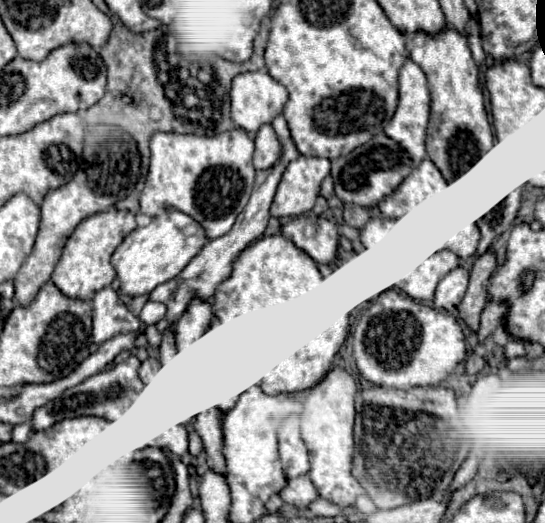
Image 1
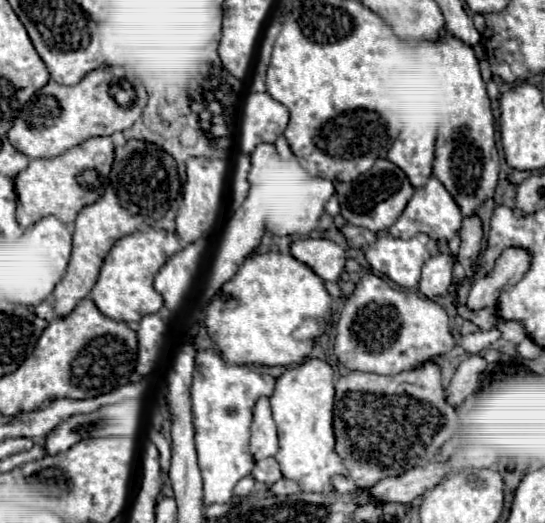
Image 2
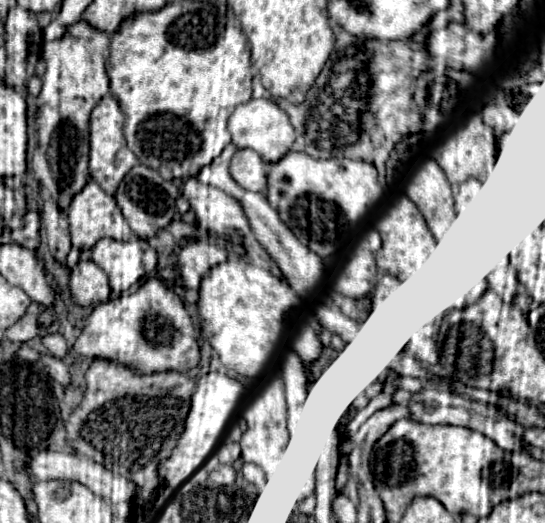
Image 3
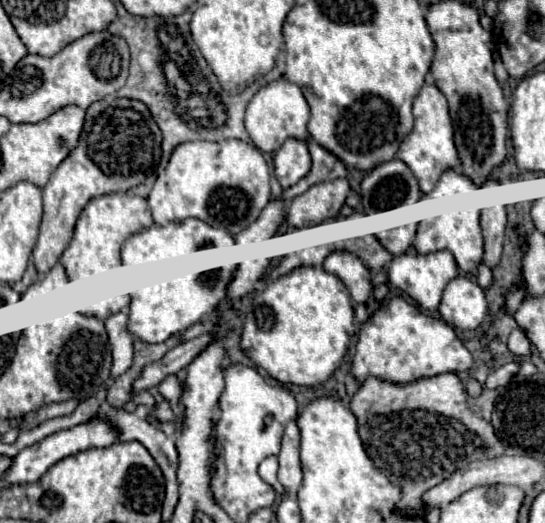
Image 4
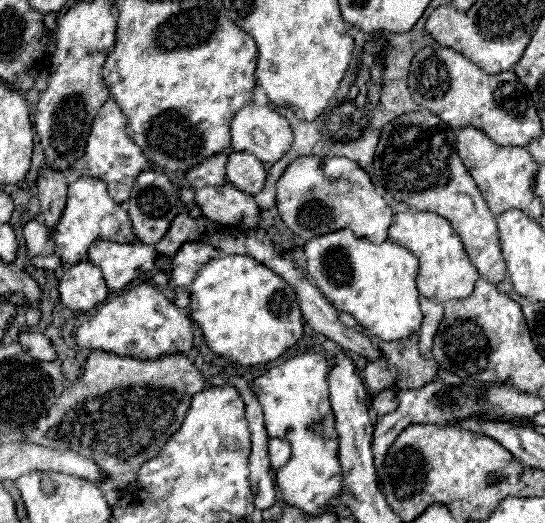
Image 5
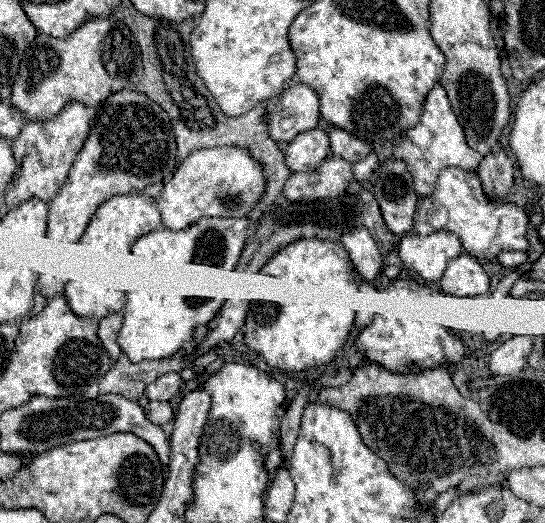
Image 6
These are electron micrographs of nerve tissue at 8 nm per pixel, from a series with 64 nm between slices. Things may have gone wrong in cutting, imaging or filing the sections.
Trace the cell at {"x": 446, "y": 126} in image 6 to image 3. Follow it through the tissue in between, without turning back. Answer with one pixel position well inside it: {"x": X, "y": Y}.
{"x": 109, "y": 162}

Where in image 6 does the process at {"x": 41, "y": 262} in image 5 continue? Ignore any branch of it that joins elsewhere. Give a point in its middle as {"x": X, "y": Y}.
{"x": 513, "y": 259}

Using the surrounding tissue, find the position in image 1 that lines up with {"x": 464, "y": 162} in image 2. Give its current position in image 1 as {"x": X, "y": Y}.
{"x": 461, "y": 145}

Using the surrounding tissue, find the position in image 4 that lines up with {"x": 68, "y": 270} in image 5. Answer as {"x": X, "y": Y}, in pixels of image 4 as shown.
{"x": 480, "y": 288}

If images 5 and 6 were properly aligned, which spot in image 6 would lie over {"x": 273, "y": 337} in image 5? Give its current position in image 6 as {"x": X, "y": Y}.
{"x": 270, "y": 344}

